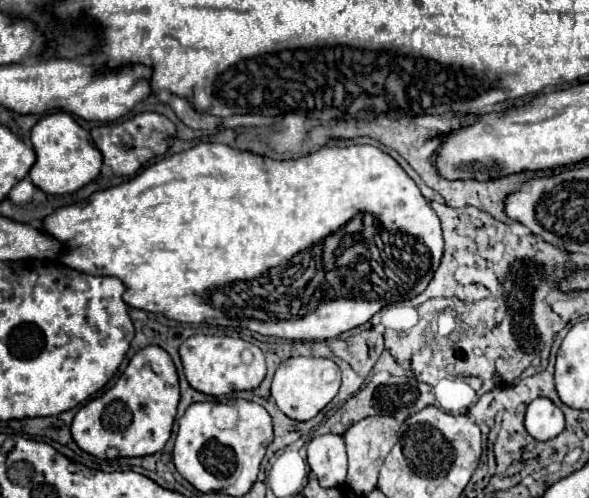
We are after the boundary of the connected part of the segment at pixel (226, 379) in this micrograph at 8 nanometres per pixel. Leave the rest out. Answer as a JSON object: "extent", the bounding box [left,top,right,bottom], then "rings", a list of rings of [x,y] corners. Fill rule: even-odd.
{"extent":[179,335,265,397],"rings":[[[193,335],[181,345],[179,353],[189,385],[203,395],[221,397],[233,391],[251,391],[259,387],[265,377],[265,357],[261,349],[238,336]]]}

